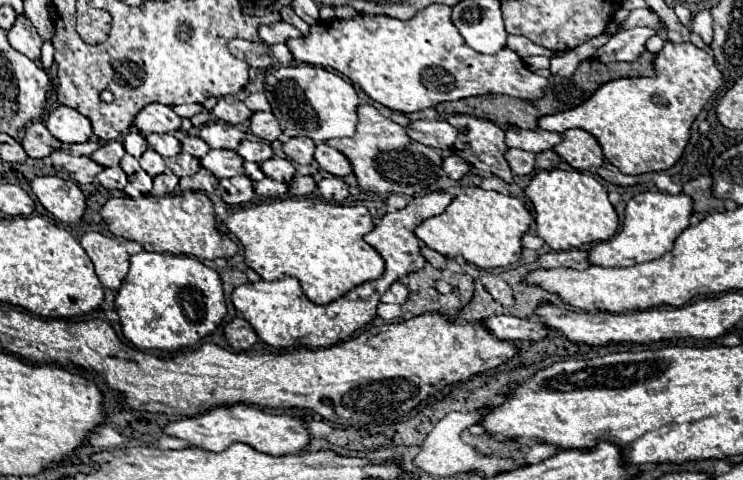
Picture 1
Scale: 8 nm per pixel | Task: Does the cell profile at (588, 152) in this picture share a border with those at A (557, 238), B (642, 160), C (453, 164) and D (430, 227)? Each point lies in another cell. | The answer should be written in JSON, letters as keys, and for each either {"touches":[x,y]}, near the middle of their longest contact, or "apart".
{"A":{"touches":[579,170]},"B":{"touches":[590,134]},"C":"apart","D":"apart"}

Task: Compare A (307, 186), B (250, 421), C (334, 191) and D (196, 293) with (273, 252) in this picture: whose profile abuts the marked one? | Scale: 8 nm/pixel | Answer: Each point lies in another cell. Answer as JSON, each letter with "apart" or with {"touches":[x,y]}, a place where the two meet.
{"A":{"touches":[297,196]},"B":"apart","C":{"touches":[330,202]},"D":"apart"}

